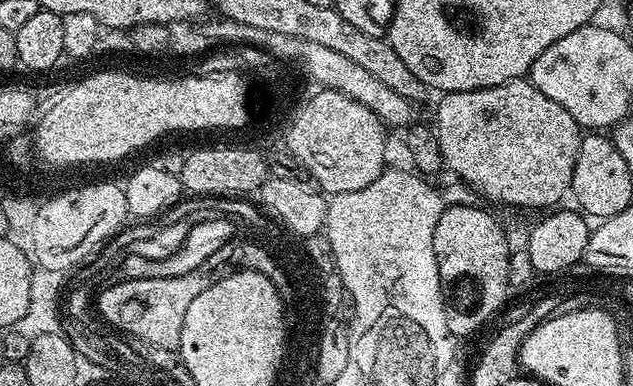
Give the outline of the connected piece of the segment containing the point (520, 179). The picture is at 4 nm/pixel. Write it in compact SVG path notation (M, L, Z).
M516 79L512 83L494 85L486 89L449 91L441 99L444 100L436 107L436 123L434 122L436 139L440 143L444 167L447 170L452 170L462 182L469 183L474 190L481 191L482 194L489 195L494 202L505 203L508 207L548 207L544 209L552 209L559 204L556 202L563 195L567 196L569 194L574 177L574 161L578 157L578 149L582 138L582 129L576 124L574 117L570 117L570 113L566 113L566 109L562 109L562 105L558 105L558 101L550 101L550 97L546 97L546 93L542 93L532 82L524 79Z

